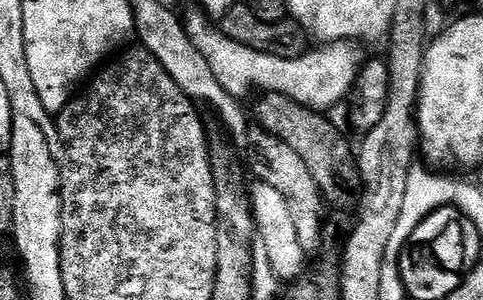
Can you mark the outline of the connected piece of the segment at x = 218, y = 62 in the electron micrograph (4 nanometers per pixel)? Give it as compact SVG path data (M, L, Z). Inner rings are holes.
M193 16L187 20L187 31L195 46L210 63L219 85L233 97L244 98L249 88L258 88L258 93L278 92L295 102L313 110L329 108L342 103L343 97L357 78L358 65L353 65L353 56L341 42L329 42L317 49L300 54L279 56L276 52L262 52L259 48L248 48L226 36L220 27L212 28L205 20Z

